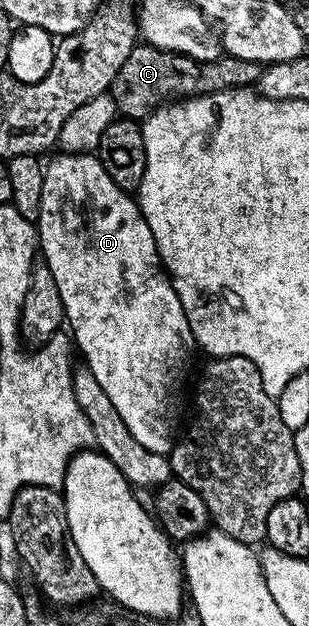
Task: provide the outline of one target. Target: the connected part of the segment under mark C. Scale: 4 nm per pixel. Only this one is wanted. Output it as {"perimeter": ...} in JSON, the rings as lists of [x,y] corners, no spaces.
{"perimeter":[[[136,44],[128,60],[124,60],[124,68],[116,72],[116,80],[110,85],[108,93],[118,105],[121,117],[144,120],[171,100],[199,98],[205,94],[253,87],[262,71],[263,67],[252,60],[221,56],[214,62],[197,62],[187,55],[160,50],[149,44]]]}

